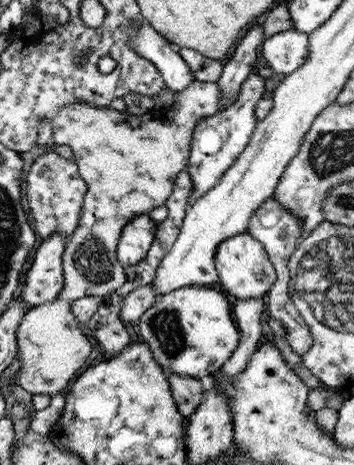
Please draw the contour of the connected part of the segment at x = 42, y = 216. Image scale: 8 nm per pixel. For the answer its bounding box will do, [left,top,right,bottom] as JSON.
[25,146,89,241]

